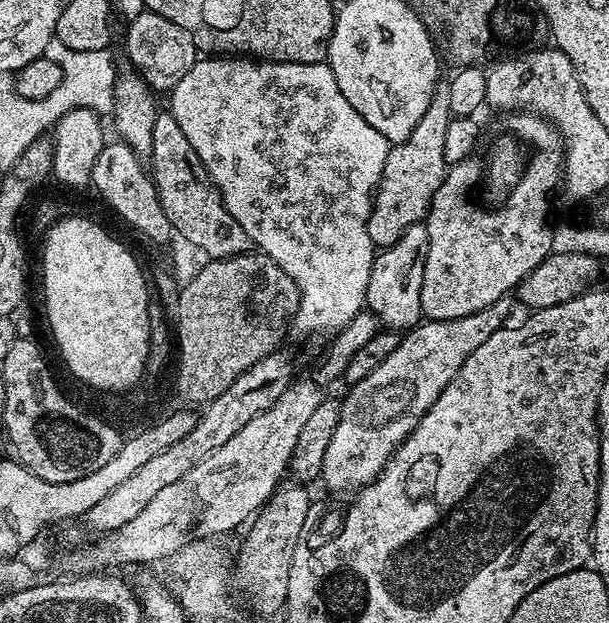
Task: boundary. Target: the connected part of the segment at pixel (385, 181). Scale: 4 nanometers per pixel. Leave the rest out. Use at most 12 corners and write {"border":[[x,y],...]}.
{"border":[[448,88],[391,144],[368,231],[396,243],[446,178]]}

